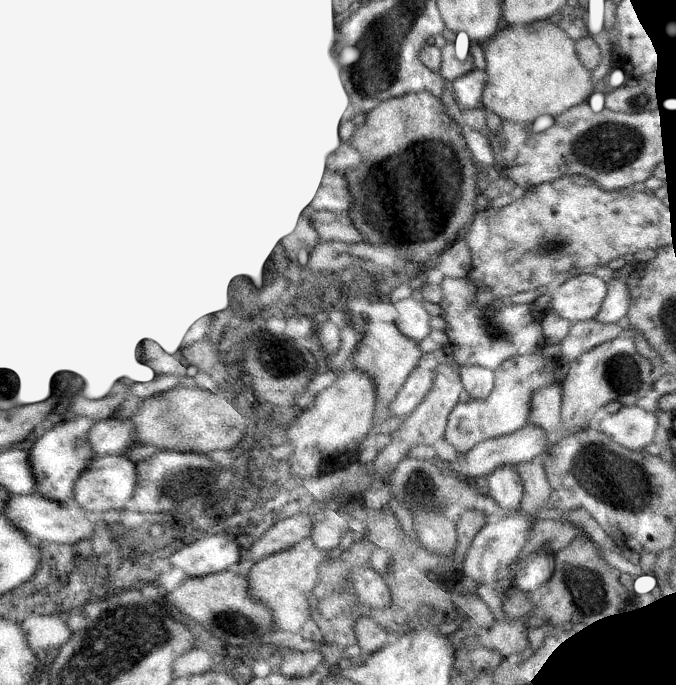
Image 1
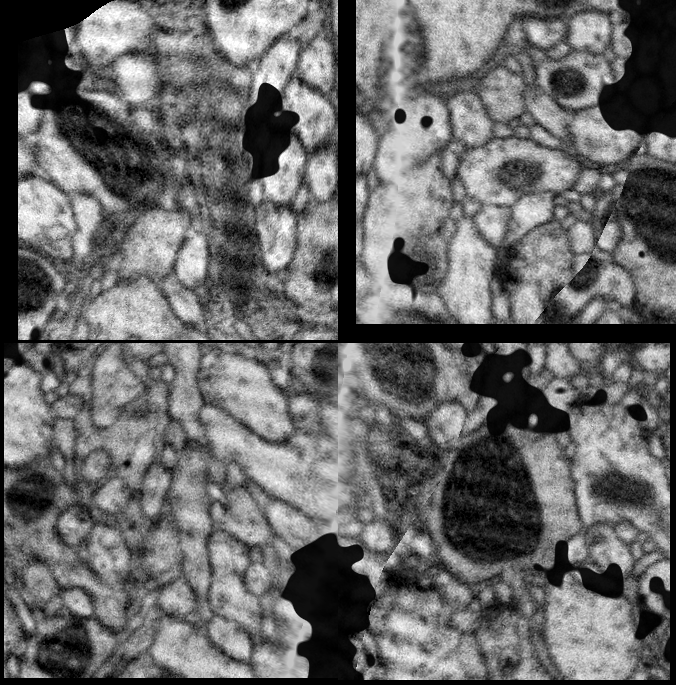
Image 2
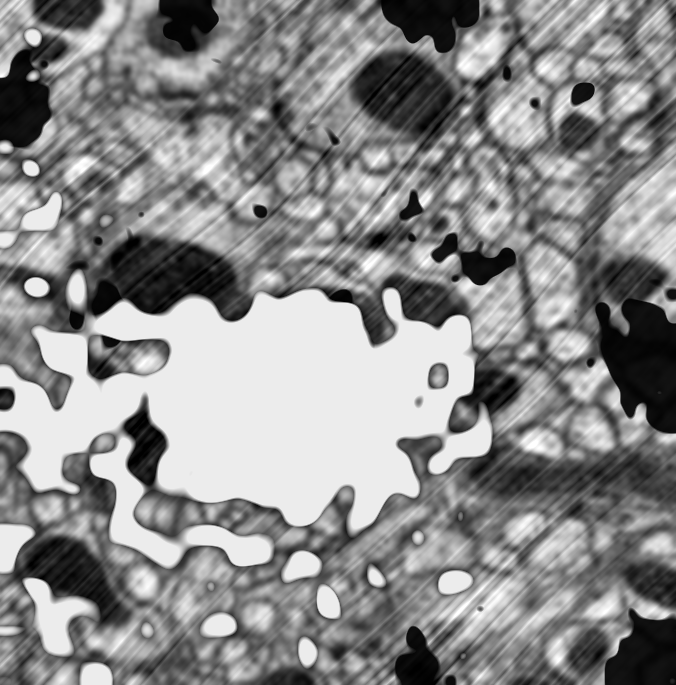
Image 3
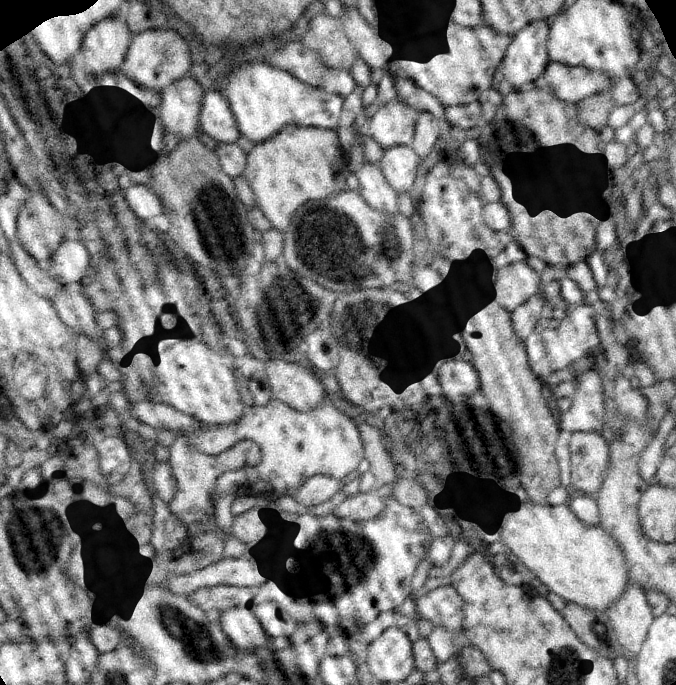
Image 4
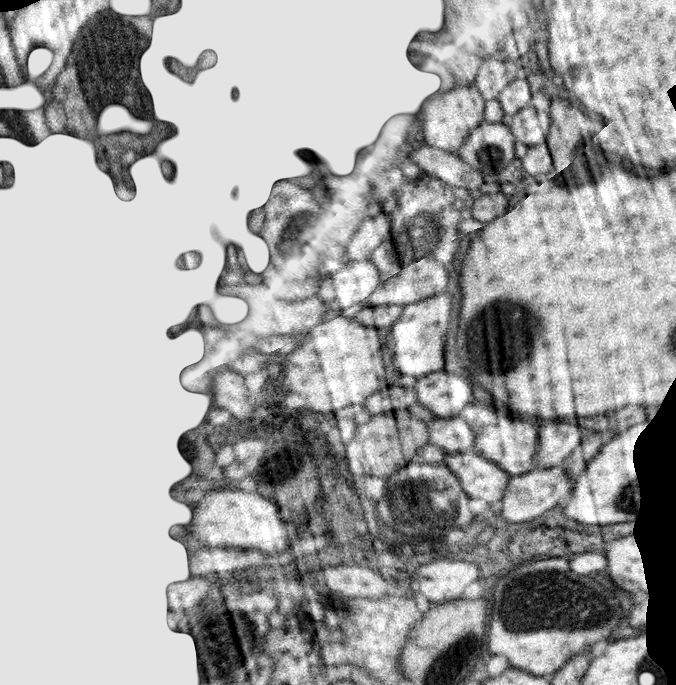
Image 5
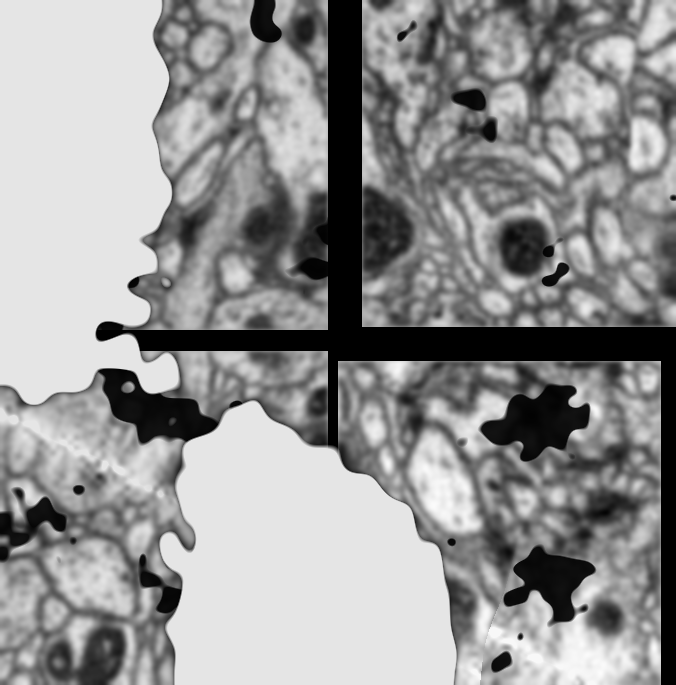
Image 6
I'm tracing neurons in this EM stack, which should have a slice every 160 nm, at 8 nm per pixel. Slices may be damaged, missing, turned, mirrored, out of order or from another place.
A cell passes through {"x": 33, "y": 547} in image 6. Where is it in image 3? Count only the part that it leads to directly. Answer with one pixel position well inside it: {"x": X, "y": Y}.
{"x": 482, "y": 49}

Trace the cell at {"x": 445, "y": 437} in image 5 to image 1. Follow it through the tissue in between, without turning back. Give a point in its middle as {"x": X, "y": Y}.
{"x": 110, "y": 436}

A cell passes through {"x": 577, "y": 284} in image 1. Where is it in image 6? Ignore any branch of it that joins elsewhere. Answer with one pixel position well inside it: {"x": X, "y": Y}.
{"x": 508, "y": 112}

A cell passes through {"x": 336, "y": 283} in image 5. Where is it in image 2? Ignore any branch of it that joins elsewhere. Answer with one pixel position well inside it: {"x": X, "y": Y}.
{"x": 491, "y": 220}

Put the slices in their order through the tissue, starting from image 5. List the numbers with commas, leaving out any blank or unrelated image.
5, 1, 2, 3, 4, 6

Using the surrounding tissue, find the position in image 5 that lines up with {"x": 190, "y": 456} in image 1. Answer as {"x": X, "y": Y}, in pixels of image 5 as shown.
{"x": 419, "y": 478}

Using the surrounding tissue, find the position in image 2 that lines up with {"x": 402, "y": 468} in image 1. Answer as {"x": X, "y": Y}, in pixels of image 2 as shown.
{"x": 195, "y": 470}

